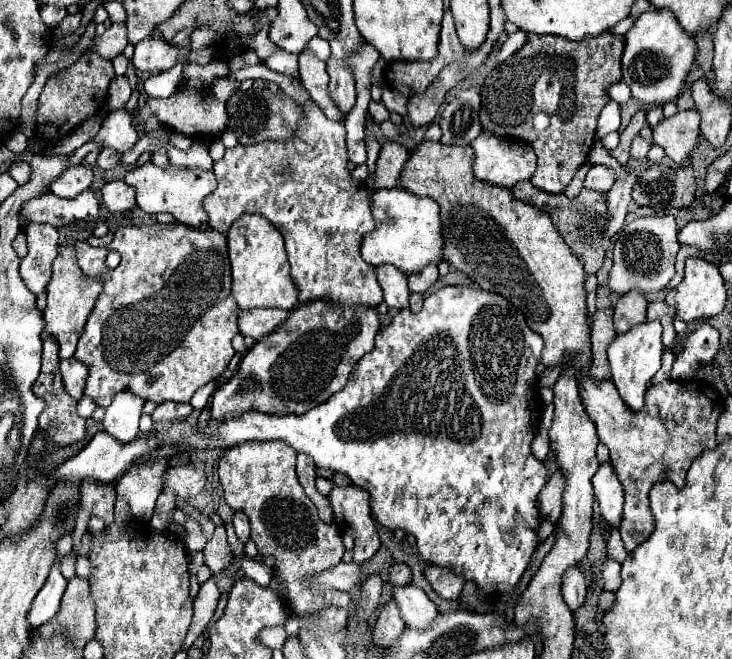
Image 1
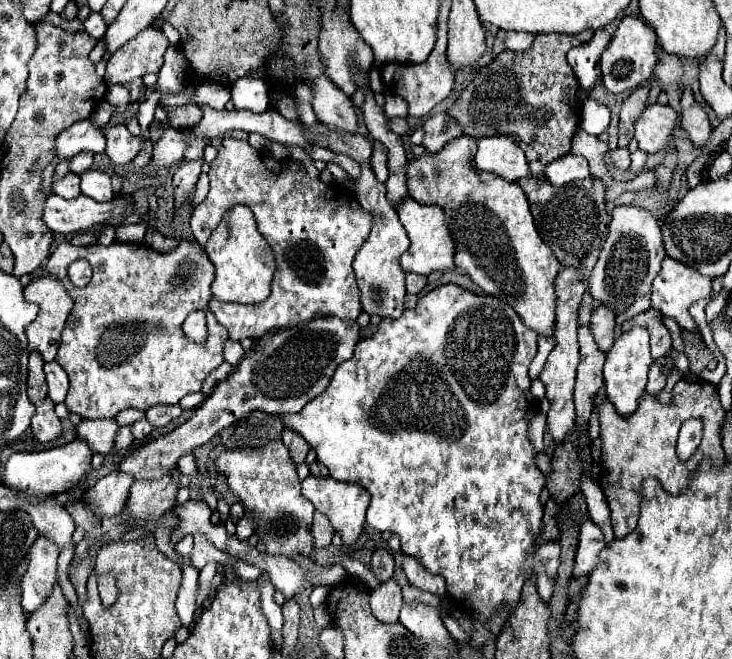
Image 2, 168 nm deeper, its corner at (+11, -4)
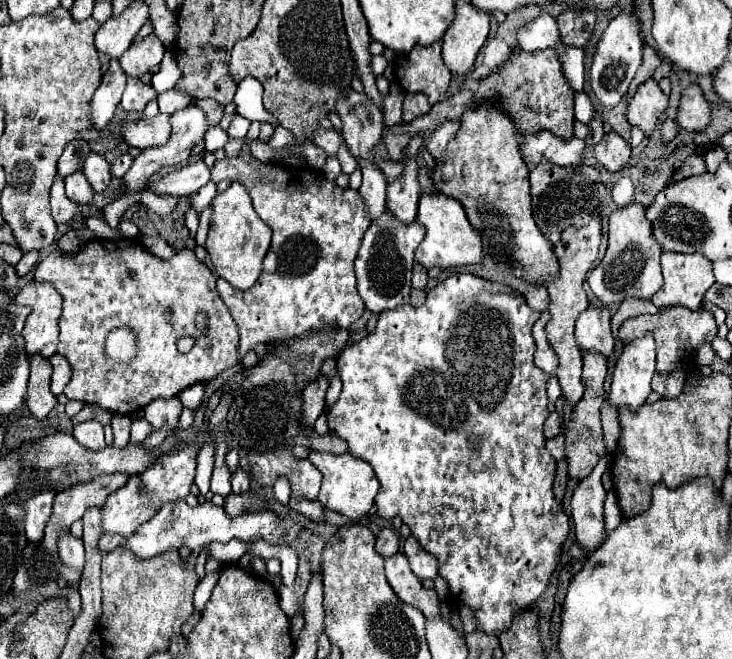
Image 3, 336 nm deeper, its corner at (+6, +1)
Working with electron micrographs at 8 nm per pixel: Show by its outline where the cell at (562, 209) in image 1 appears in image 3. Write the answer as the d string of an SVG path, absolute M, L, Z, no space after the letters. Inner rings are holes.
M549 162L537 164L529 172L531 196L533 196L533 216L543 232L543 236L555 244L561 238L561 232L569 226L585 226L593 208L601 204L599 200L599 170L593 166L553 166Z

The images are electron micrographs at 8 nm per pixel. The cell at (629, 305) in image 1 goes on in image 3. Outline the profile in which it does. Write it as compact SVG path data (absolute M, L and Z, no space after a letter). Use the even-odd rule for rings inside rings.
M589 306L575 324L575 340L581 352L599 352L605 358L613 354L611 314L603 306Z

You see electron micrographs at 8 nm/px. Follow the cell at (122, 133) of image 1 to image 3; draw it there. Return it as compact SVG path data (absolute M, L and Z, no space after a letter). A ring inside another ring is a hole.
M157 114L151 120L137 120L123 124L123 138L129 146L149 148L163 146L171 134L171 114Z

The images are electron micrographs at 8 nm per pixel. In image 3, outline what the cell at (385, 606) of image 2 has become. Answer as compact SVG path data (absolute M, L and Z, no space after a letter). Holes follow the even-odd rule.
M395 554L393 558L385 560L385 574L387 580L391 584L391 588L395 590L395 594L419 608L427 618L435 618L439 616L439 598L435 590L425 590L421 586L421 580L409 570L409 560L405 558L405 554Z

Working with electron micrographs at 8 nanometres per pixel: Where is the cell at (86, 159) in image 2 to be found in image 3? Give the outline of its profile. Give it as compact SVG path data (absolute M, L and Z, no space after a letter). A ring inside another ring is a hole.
M75 140L75 142L67 144L61 158L59 158L59 162L57 162L57 174L65 178L65 176L81 170L83 160L87 158L89 152L91 150L89 150L89 144L85 140Z

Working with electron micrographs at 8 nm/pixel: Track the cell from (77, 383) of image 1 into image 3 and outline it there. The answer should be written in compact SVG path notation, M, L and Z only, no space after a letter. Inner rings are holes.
M53 354L53 356L49 358L49 362L51 362L51 366L53 366L51 392L53 392L55 396L59 396L59 394L63 392L63 388L67 386L67 382L71 380L71 366L69 366L69 362L67 362L63 356L59 356L59 354Z

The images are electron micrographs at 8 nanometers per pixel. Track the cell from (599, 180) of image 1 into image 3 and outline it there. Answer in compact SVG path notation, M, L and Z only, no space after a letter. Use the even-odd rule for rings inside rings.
M539 130L525 136L523 158L537 166L547 160L557 166L577 166L581 164L581 156L585 152L585 142L579 138L557 138L549 130Z

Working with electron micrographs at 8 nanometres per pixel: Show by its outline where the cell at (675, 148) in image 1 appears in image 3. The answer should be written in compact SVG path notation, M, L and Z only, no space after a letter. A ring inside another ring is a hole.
M653 78L645 80L627 104L627 120L633 126L641 126L645 134L651 134L659 114L667 108L667 96L661 92Z

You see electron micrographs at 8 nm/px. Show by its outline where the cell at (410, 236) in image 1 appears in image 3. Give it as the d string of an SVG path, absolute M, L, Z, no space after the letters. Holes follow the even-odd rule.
M429 194L423 196L419 200L419 212L417 212L417 220L427 228L427 234L423 238L423 242L419 244L419 248L415 250L415 260L419 264L423 264L425 268L451 268L451 266L467 266L467 264L477 264L483 258L483 246L481 246L481 236L477 234L477 230L473 230L473 226L469 224L463 206L441 194Z

